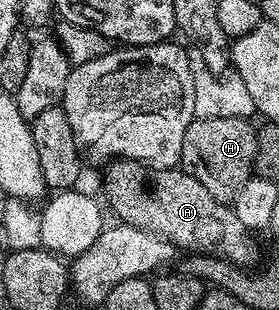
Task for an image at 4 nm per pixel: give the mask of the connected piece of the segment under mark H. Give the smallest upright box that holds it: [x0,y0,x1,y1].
[180,117,257,204]

